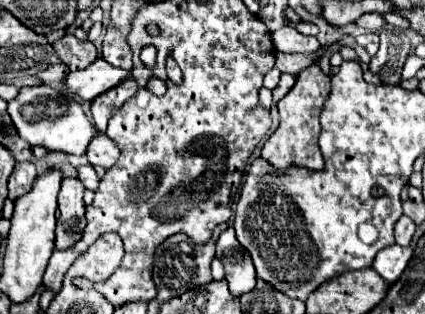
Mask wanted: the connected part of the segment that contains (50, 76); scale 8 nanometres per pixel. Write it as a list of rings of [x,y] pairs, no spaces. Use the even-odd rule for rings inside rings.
[[[57,64],[57,66],[49,66],[47,70],[39,72],[37,76],[39,76],[45,84],[51,84],[51,82],[59,82],[67,72],[69,72],[69,68],[67,68],[65,64]]]

